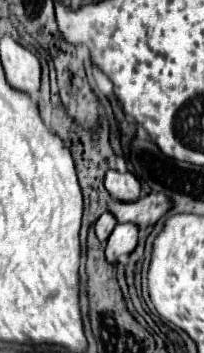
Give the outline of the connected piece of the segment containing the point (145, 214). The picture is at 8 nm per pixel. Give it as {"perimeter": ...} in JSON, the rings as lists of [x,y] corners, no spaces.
{"perimeter":[[[150,193],[134,203],[118,203],[114,199],[110,199],[110,203],[118,223],[134,223],[138,227],[156,225],[158,219],[172,209],[172,201],[164,193]]]}

